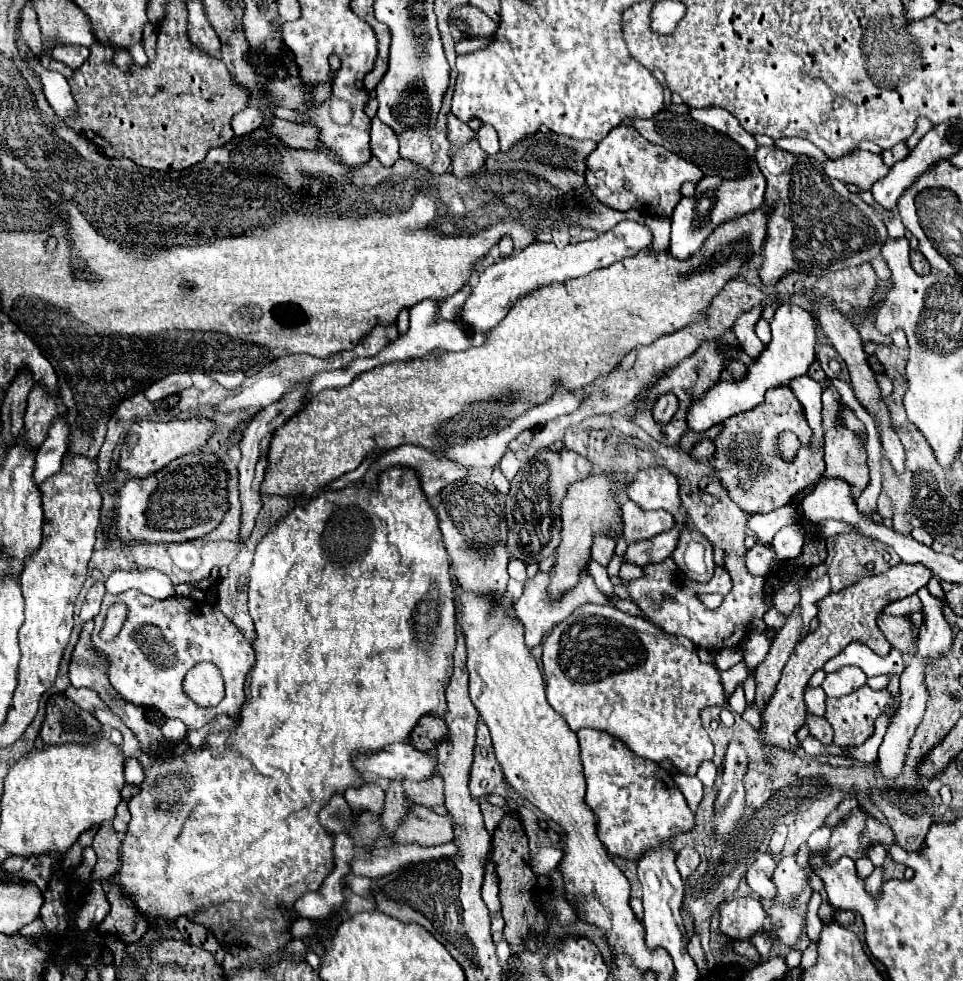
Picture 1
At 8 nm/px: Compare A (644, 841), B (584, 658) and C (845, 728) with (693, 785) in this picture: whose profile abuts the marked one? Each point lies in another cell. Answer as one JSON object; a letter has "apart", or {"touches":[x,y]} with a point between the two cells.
{"A":{"touches":[683,794]},"B":{"touches":[688,774]},"C":"apart"}

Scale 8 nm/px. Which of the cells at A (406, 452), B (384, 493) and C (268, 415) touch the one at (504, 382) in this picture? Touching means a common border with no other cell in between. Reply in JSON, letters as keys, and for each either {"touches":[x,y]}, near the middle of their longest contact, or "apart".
{"A":{"touches":[414,445]},"B":{"touches":[315,493]},"C":{"touches":[269,447]}}

